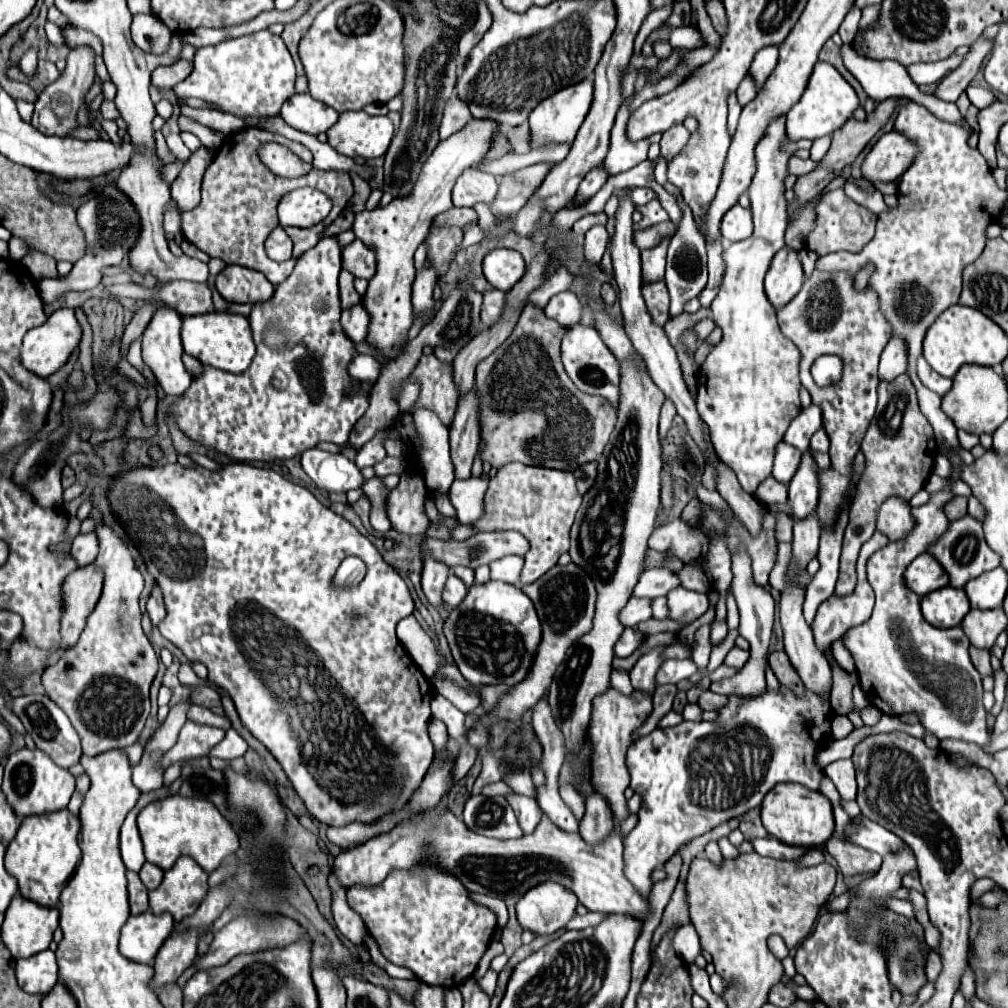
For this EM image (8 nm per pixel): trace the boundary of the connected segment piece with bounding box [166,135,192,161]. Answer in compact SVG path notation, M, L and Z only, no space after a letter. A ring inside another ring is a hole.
M168 135L168 137L166 137L166 143L168 143L170 151L172 151L180 161L188 161L188 159L190 159L192 153L186 149L186 145L184 145L182 139L180 139L180 135Z

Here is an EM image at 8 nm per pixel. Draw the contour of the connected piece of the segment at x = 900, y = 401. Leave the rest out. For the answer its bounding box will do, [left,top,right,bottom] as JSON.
[834,373,936,595]

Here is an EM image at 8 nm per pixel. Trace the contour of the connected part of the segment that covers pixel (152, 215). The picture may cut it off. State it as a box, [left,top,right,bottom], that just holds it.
[116,151,208,285]

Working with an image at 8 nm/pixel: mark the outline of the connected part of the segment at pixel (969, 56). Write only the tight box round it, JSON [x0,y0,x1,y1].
[936,37,992,103]

